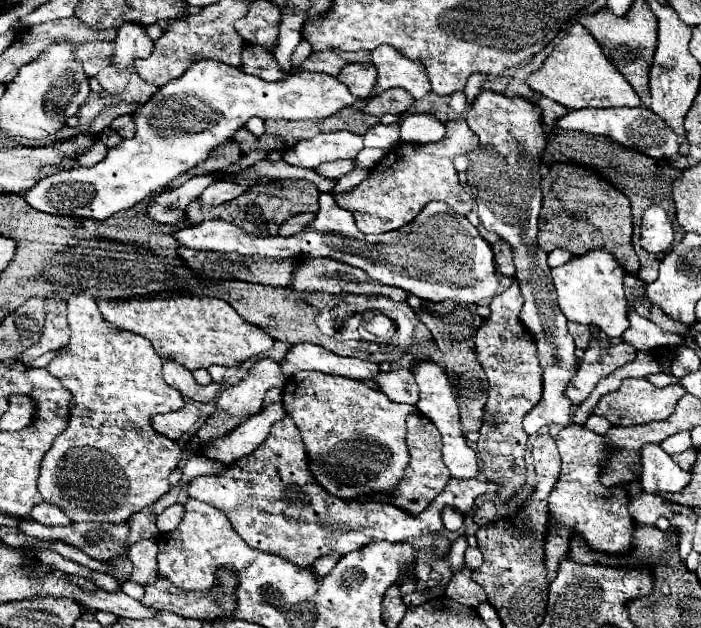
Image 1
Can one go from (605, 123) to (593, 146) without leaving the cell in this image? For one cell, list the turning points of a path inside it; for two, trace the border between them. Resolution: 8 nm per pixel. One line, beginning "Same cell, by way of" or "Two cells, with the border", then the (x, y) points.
Two cells, with the border (555, 126), (565, 130), (578, 130), (590, 135), (609, 137), (617, 141), (621, 146), (661, 160)

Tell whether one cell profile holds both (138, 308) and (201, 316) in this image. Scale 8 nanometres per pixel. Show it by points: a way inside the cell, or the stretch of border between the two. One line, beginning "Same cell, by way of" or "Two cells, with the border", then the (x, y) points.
Same cell, by way of (199, 322)

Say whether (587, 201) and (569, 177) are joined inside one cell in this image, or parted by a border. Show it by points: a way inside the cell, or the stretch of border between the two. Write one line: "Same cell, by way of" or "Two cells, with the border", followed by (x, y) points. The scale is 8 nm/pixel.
Same cell, by way of (592, 188)

